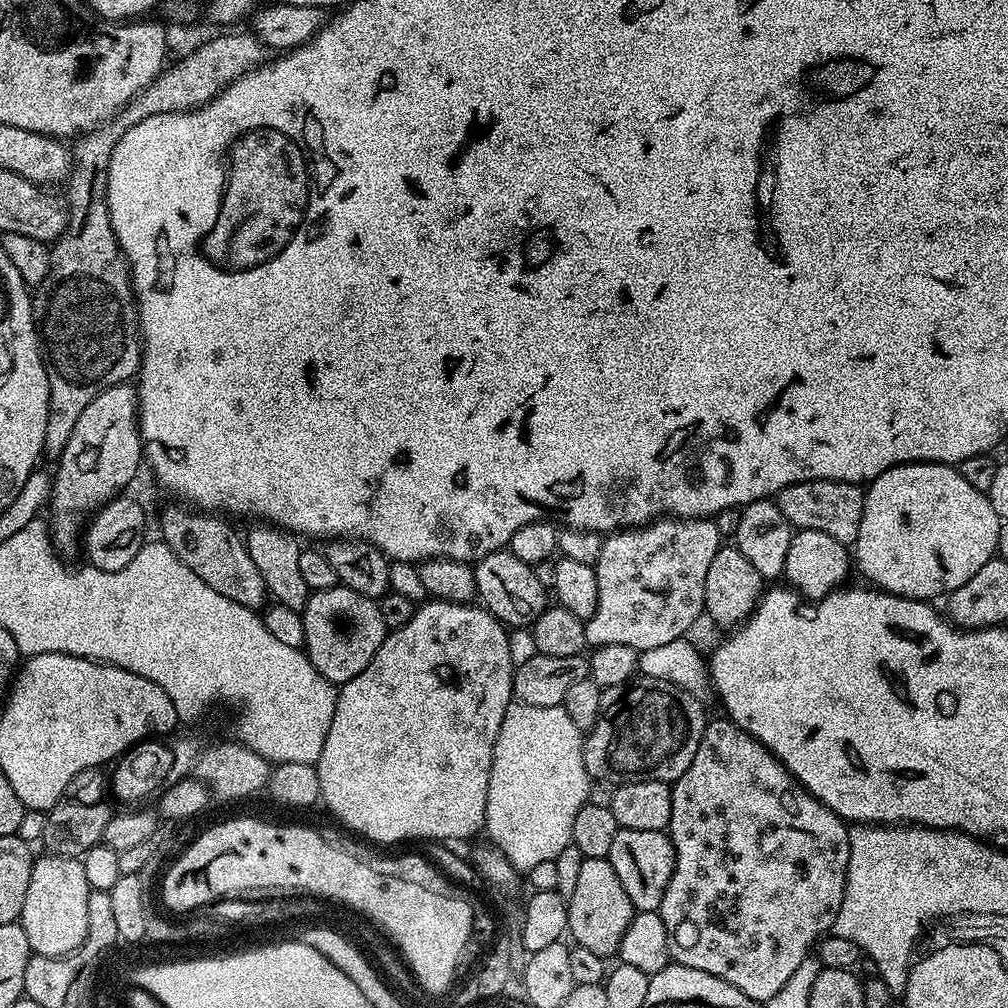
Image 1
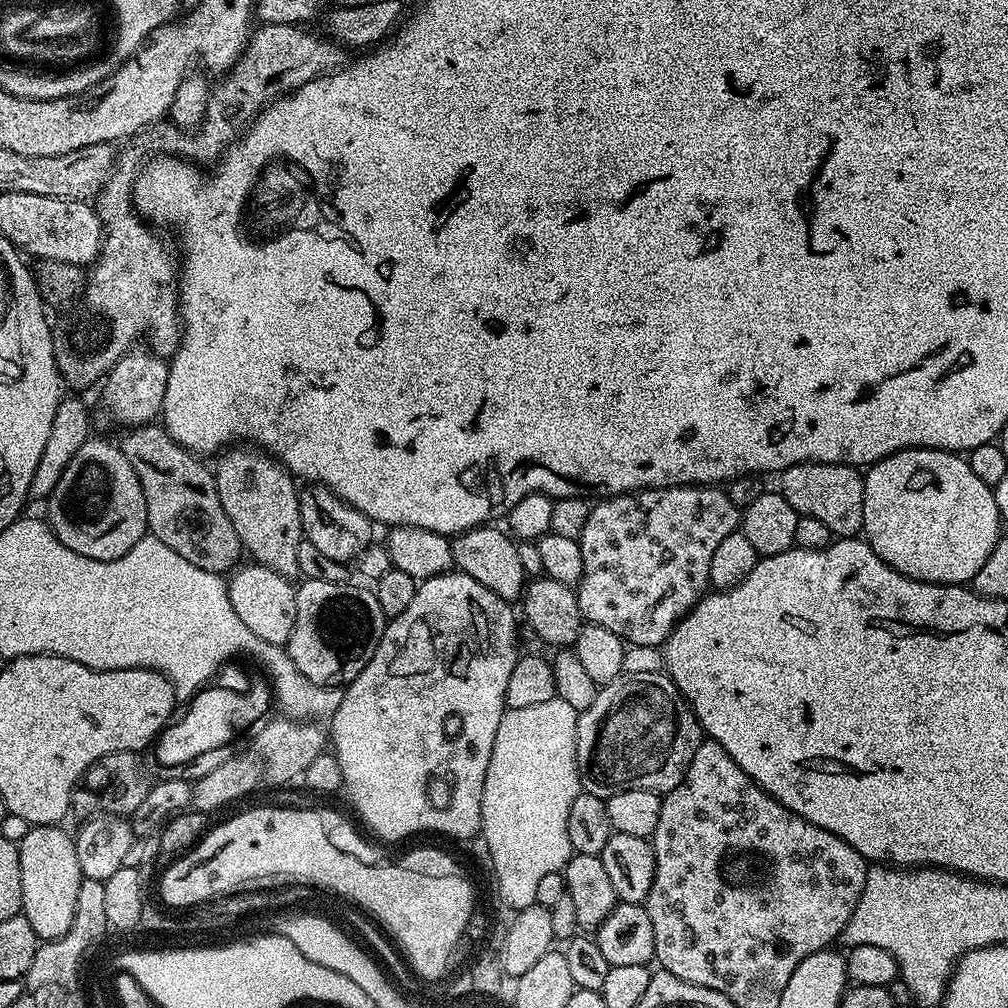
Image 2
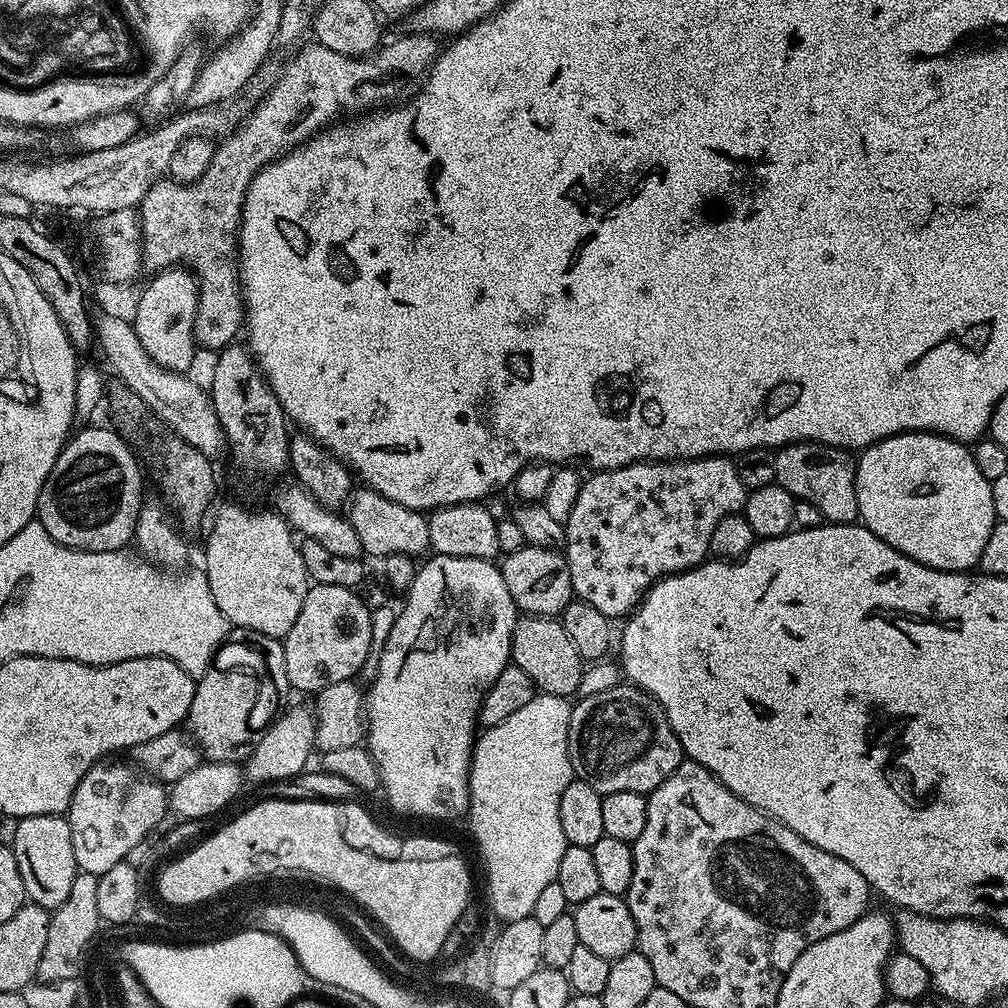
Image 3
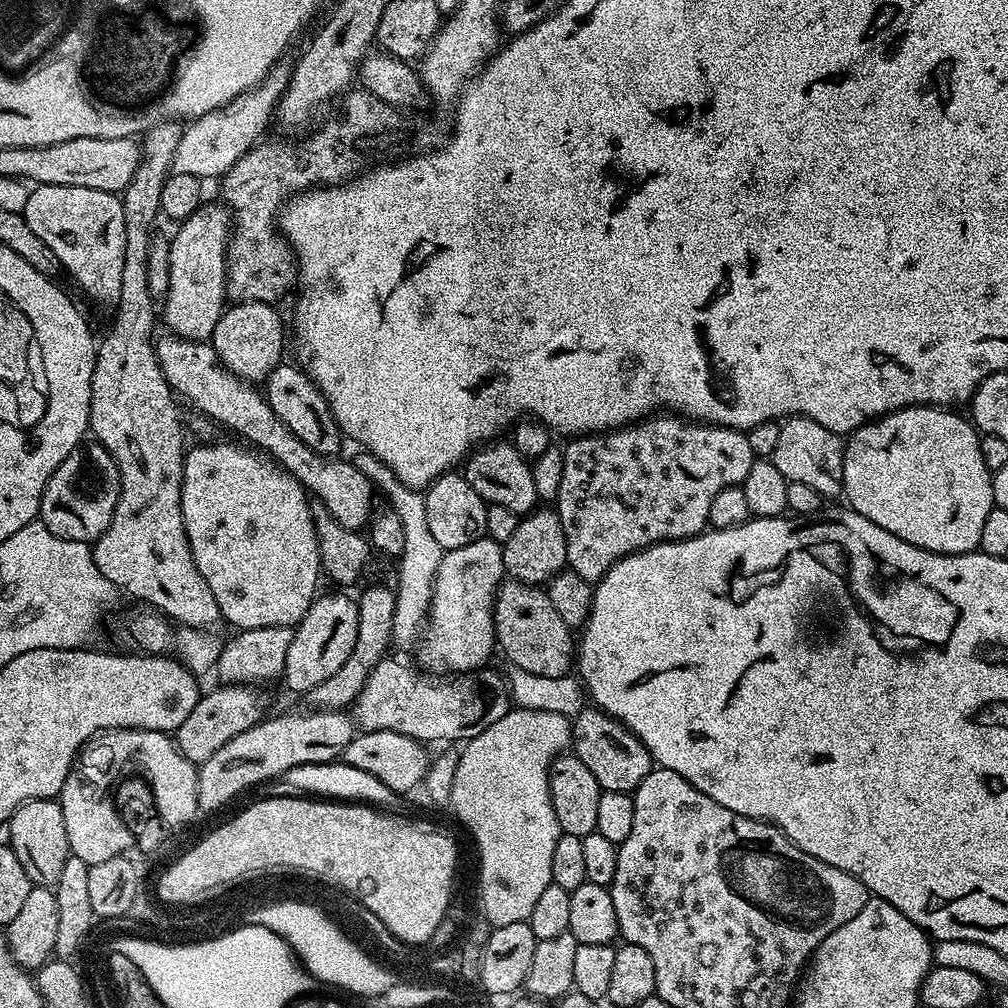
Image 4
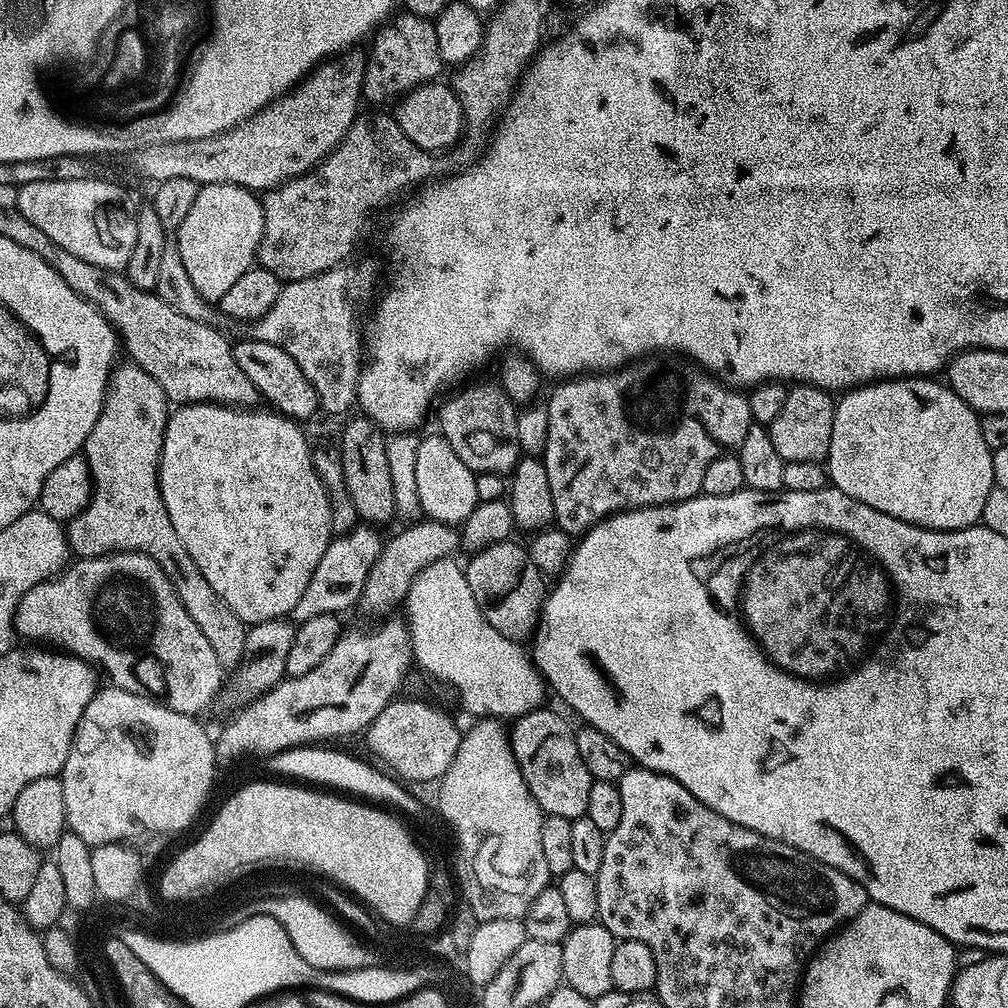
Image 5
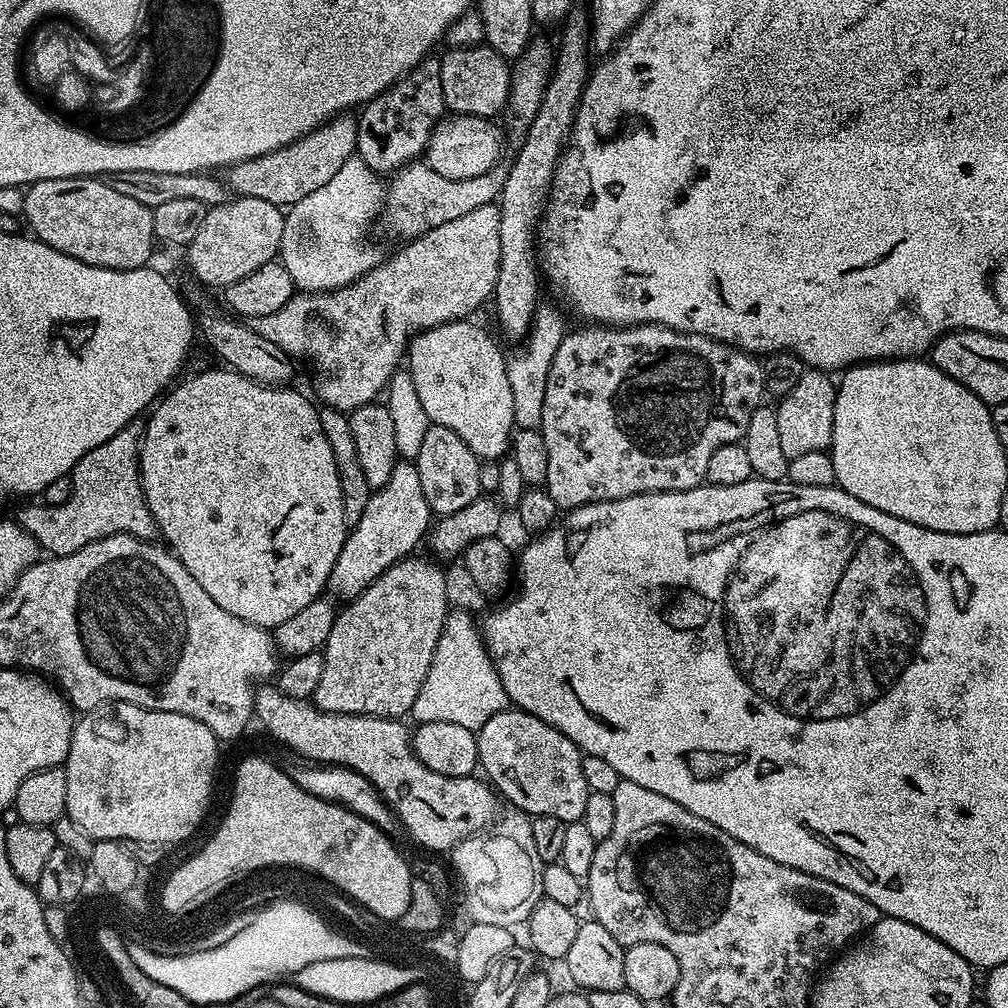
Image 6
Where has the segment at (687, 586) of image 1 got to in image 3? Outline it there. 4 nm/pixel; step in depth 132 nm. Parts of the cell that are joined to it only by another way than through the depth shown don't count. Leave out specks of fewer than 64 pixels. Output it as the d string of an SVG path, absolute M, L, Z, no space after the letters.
M702 456L698 460L641 460L639 464L627 464L621 468L611 468L605 472L599 470L591 473L592 477L585 479L578 490L578 499L574 502L574 510L570 510L570 518L564 524L564 543L562 551L568 559L570 566L570 582L575 599L583 604L594 606L594 610L606 614L609 622L627 617L636 611L639 603L644 598L645 592L665 576L673 576L675 572L685 572L696 568L709 559L710 534L714 534L714 526L722 522L722 518L743 513L744 504L748 501L749 489L744 487L744 480L738 478L736 473L736 461L723 456Z

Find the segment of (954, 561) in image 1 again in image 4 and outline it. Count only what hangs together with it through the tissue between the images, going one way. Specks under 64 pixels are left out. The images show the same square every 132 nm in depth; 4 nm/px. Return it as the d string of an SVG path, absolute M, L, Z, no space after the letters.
M917 404L911 408L900 408L896 412L888 412L885 416L869 420L862 427L847 437L844 446L844 490L842 493L847 507L853 512L862 514L862 518L870 518L874 526L882 526L882 530L890 530L902 542L910 542L922 550L937 552L943 556L957 556L979 549L982 538L982 526L986 526L986 518L994 507L992 503L992 473L988 471L986 462L982 462L982 446L980 445L981 433L967 415L959 416L959 411L949 410L944 406L929 406Z

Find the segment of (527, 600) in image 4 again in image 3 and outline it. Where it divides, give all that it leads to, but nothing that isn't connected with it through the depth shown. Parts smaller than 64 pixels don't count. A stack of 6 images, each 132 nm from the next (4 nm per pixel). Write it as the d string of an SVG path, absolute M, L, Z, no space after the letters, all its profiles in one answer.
M527 614L521 615L516 622L516 629L512 635L511 663L526 670L526 674L530 674L530 678L543 695L565 698L575 697L579 693L580 680L586 667L578 650L574 650L574 642L570 642L570 634L566 634L559 619Z

